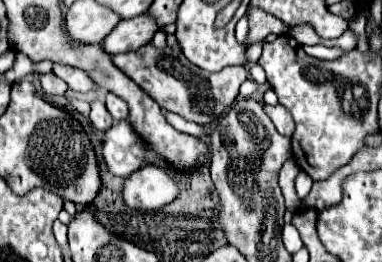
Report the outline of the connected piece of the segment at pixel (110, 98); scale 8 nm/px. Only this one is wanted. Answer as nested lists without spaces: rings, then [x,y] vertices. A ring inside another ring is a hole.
[[[107,93],[105,105],[107,105],[107,109],[109,109],[109,113],[111,113],[111,117],[113,117],[115,121],[125,121],[125,119],[129,117],[129,107],[127,107],[127,103],[125,103],[121,97],[117,97],[115,93]]]

